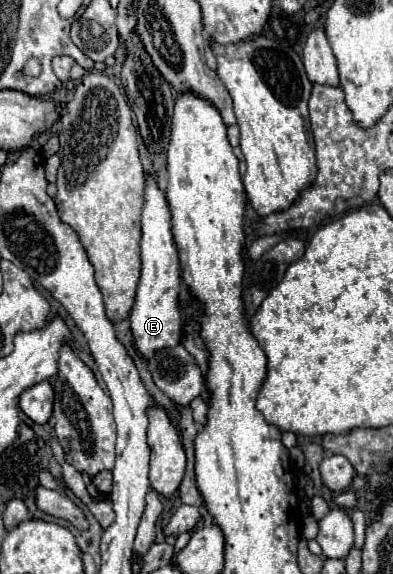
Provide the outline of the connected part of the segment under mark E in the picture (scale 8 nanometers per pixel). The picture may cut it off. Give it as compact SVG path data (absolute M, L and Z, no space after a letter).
M147 176L145 184L145 206L141 220L141 280L137 288L137 298L131 310L131 332L135 338L137 352L147 358L159 348L175 346L181 342L181 316L175 308L175 300L181 290L181 264L179 252L171 234L171 208L165 198L165 192L159 188L155 176Z

